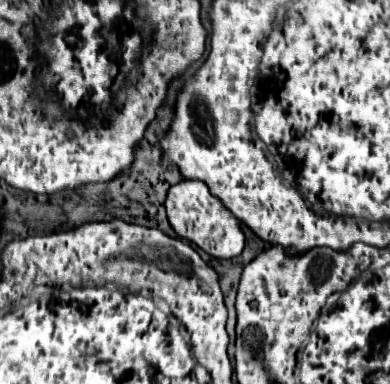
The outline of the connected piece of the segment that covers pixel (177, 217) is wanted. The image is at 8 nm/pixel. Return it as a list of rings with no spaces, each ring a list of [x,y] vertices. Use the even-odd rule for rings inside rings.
[[[182,180],[176,186],[168,190],[168,198],[164,202],[168,212],[168,222],[174,228],[174,232],[202,248],[214,258],[236,258],[244,248],[244,234],[240,230],[238,220],[232,218],[228,210],[220,204],[218,198],[214,198],[204,182],[196,180]]]

